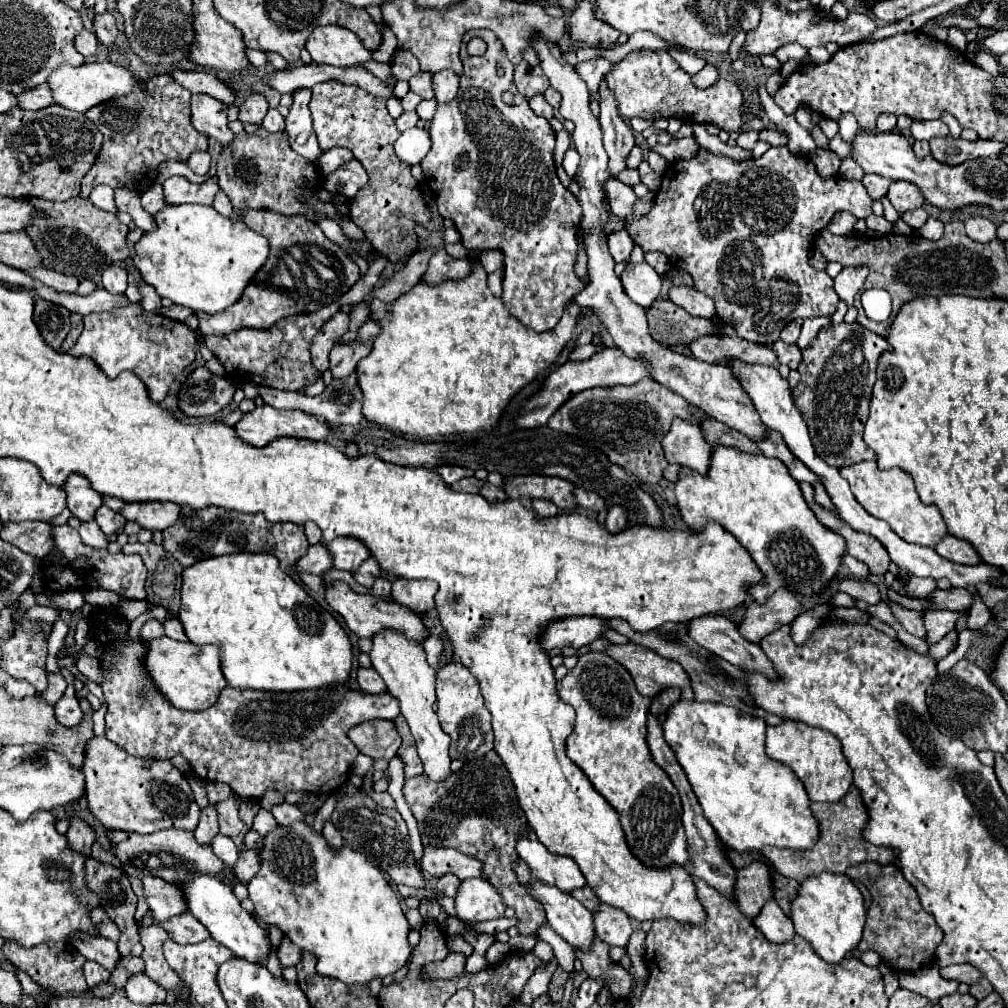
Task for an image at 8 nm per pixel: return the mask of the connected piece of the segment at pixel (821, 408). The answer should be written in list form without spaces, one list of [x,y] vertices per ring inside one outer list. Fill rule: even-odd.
[[[859,322],[837,324],[821,328],[817,338],[801,350],[799,374],[801,380],[793,388],[793,400],[809,426],[809,436],[815,446],[815,452],[833,466],[843,466],[845,462],[859,462],[875,458],[875,452],[863,442],[863,424],[869,416],[871,388],[875,384],[875,368],[879,356],[891,350],[889,342],[881,336],[875,336]],[[829,430],[829,442],[827,442]],[[863,454],[863,456],[859,456]]]

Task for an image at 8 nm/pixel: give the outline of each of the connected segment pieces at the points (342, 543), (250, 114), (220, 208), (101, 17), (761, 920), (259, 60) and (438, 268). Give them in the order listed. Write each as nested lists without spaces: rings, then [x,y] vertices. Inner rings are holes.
[[[339,536],[329,544],[329,552],[333,554],[333,564],[337,570],[355,570],[359,568],[359,564],[363,564],[363,560],[367,560],[369,550],[365,548],[365,544],[357,538],[351,536]]]
[[[251,94],[241,106],[239,106],[239,120],[241,122],[251,122],[251,124],[261,124],[261,120],[265,118],[269,110],[269,104],[265,100],[265,96],[261,94]]]
[[[219,192],[219,194],[215,196],[213,208],[215,208],[219,214],[223,214],[223,216],[231,216],[231,212],[233,212],[233,206],[231,206],[231,202],[227,200],[225,192]]]
[[[109,12],[95,14],[95,18],[93,18],[93,32],[101,40],[101,44],[111,52],[111,48],[115,46],[115,38],[119,34],[119,30],[115,26],[115,18]]]
[[[767,900],[767,904],[761,908],[759,916],[755,918],[755,926],[773,944],[787,942],[795,936],[789,916],[785,916],[785,912],[779,908],[779,904],[775,904],[775,900]]]
[[[247,48],[245,56],[247,56],[249,64],[253,64],[253,66],[259,68],[259,70],[263,70],[265,64],[267,64],[267,56],[265,56],[265,52],[261,52],[261,50],[251,50],[251,48]]]
[[[443,248],[433,254],[429,270],[425,272],[425,280],[429,284],[439,284],[443,278],[465,278],[467,274],[471,274],[473,270],[473,262],[469,258],[451,258]]]

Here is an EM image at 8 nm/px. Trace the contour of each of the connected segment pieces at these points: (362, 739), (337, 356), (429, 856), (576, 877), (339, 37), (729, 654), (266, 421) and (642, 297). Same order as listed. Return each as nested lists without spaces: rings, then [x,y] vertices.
[[[369,720],[347,732],[351,742],[359,748],[361,754],[371,758],[391,760],[401,744],[401,736],[395,732],[393,722],[389,720]]]
[[[365,322],[359,336],[349,344],[333,346],[329,354],[329,372],[333,378],[345,378],[355,370],[355,364],[371,350],[371,340],[377,336],[379,326],[375,322]]]
[[[425,848],[421,868],[433,878],[439,878],[447,872],[455,874],[459,880],[483,876],[483,862],[479,862],[477,858],[465,856],[453,848],[441,848],[441,850]]]
[[[519,838],[515,850],[523,860],[527,860],[531,872],[539,876],[539,880],[557,886],[563,892],[571,892],[575,888],[583,888],[585,880],[579,872],[579,866],[569,856],[551,854],[541,842]]]
[[[317,26],[307,42],[305,50],[317,64],[331,66],[359,66],[371,60],[371,52],[363,48],[363,42],[347,28],[339,26]]]
[[[701,616],[701,618],[695,618],[695,620],[687,620],[685,626],[687,626],[687,636],[689,636],[693,642],[697,642],[701,648],[707,648],[709,652],[713,652],[713,654],[717,654],[719,658],[723,658],[723,660],[739,666],[741,670],[761,672],[761,674],[767,674],[769,678],[775,678],[775,670],[771,668],[771,662],[769,662],[767,656],[761,652],[761,648],[759,648],[757,644],[753,644],[753,642],[747,642],[747,640],[739,634],[737,626],[735,626],[731,620],[727,620],[727,618],[723,618],[723,616]]]
[[[261,406],[255,408],[249,414],[243,414],[243,418],[235,424],[235,436],[241,438],[245,444],[251,444],[255,448],[263,448],[269,442],[277,438],[305,438],[305,440],[315,440],[315,442],[325,442],[327,436],[331,434],[327,422],[315,418],[313,414],[301,412],[301,410],[277,410],[271,406]]]
[[[647,262],[627,264],[621,274],[621,282],[625,294],[643,308],[649,308],[661,292],[661,276]]]

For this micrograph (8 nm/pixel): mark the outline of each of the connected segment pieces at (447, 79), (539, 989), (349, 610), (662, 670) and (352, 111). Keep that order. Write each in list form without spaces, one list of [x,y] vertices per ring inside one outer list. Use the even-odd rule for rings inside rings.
[[[453,70],[435,72],[431,82],[433,82],[433,90],[435,90],[435,100],[439,104],[447,104],[451,98],[455,98],[457,88],[459,88],[459,76]]]
[[[551,960],[551,962],[547,964],[547,968],[535,972],[535,976],[531,976],[531,980],[527,982],[527,988],[523,990],[523,994],[519,996],[517,1002],[519,1002],[519,1004],[525,1004],[525,1006],[531,1006],[535,998],[547,994],[549,982],[551,982],[551,976],[553,976],[555,968],[557,968],[557,960]]]
[[[341,580],[325,582],[323,598],[331,606],[331,610],[335,610],[339,616],[343,616],[347,628],[351,632],[355,632],[357,636],[361,636],[361,638],[371,638],[375,632],[379,632],[383,628],[403,630],[403,634],[409,640],[415,640],[415,642],[423,642],[429,636],[429,632],[427,632],[425,624],[421,622],[421,618],[415,612],[411,612],[407,606],[401,606],[397,602],[387,602],[387,600],[381,600],[381,598],[371,596],[371,594],[357,594],[349,588],[349,584],[345,584]]]
[[[633,642],[611,644],[605,654],[629,670],[637,690],[647,698],[653,698],[665,686],[691,686],[689,676],[675,660],[663,658]]]
[[[327,80],[313,90],[309,108],[313,114],[313,128],[321,150],[331,146],[343,146],[363,164],[369,174],[367,186],[363,186],[355,198],[351,198],[351,220],[363,230],[365,238],[375,244],[375,250],[387,256],[391,262],[399,262],[417,248],[415,224],[425,226],[431,220],[431,212],[423,202],[419,182],[411,176],[411,166],[403,164],[393,150],[399,130],[389,116],[385,102],[373,98],[359,86]]]

